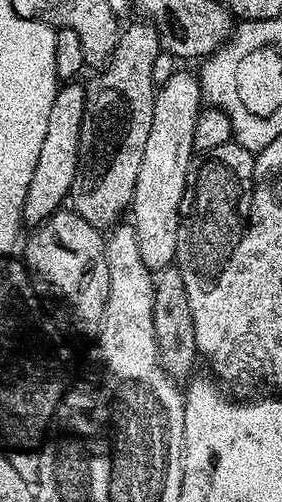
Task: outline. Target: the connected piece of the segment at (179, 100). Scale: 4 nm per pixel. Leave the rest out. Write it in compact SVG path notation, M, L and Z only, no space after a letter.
M175 70L174 75L157 88L154 96L152 130L144 145L144 161L140 161L140 177L136 177L132 204L132 222L138 234L140 257L151 269L165 269L175 262L180 226L178 210L182 207L182 198L188 195L196 121L203 107L202 85L193 70Z

